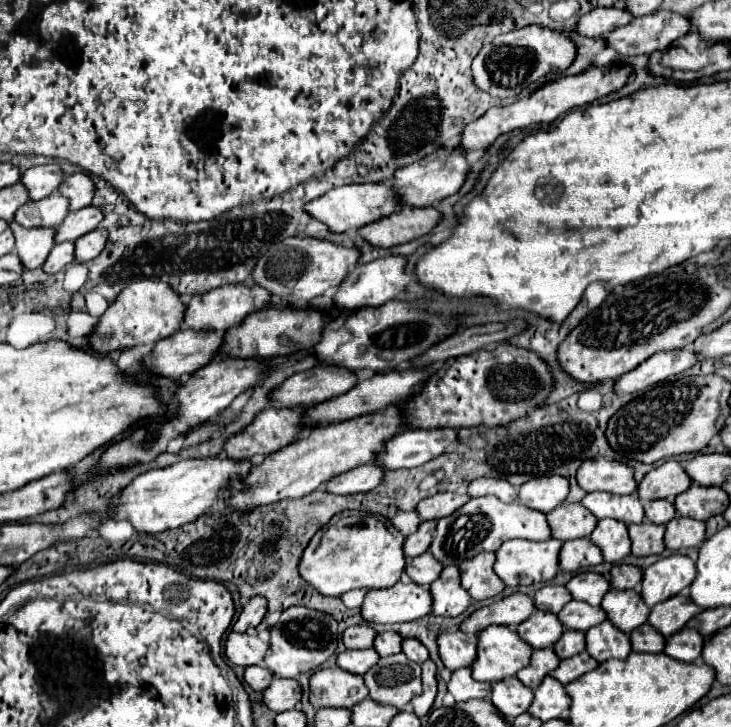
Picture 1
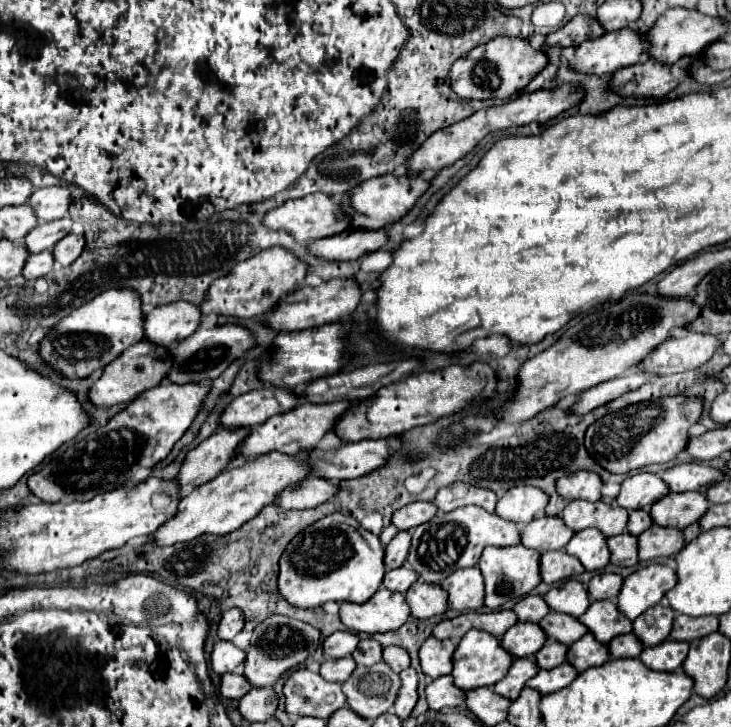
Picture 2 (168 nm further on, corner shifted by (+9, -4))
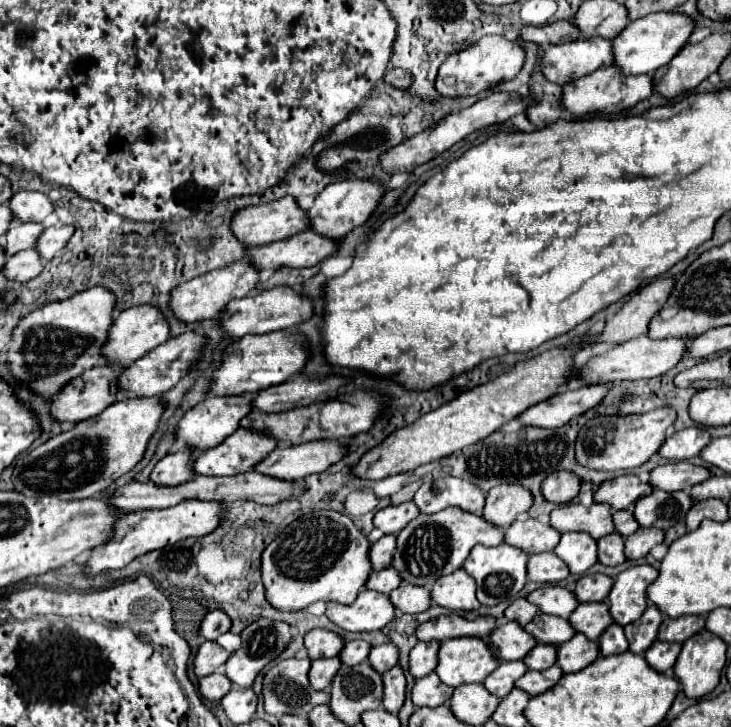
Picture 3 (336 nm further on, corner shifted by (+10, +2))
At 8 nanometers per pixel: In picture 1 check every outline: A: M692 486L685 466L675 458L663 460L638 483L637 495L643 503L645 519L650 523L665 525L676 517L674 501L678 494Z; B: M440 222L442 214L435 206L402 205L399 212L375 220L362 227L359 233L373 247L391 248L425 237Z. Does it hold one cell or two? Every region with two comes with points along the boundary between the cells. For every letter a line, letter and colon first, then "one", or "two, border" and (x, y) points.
A: two, border (673, 501), (657, 498), (642, 502)
B: one

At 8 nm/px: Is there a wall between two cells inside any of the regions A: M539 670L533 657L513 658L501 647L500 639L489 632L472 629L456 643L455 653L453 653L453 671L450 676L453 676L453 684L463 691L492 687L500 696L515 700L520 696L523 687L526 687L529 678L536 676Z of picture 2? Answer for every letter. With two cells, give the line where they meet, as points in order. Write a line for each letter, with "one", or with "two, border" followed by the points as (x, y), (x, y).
A: two, border (514, 658), (506, 673), (492, 687)

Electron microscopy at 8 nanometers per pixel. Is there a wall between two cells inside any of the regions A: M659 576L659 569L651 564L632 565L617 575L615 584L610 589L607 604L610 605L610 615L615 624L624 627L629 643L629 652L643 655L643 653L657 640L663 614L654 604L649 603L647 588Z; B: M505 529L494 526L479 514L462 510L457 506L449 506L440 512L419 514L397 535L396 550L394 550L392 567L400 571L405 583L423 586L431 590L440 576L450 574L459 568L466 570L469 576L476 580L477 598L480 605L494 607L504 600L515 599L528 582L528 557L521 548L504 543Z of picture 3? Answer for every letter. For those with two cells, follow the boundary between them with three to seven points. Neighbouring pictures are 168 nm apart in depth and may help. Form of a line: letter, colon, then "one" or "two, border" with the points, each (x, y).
A: two, border (649, 603), (636, 619), (624, 627)
B: two, border (503, 543), (494, 546), (478, 543), (463, 561), (463, 566)

